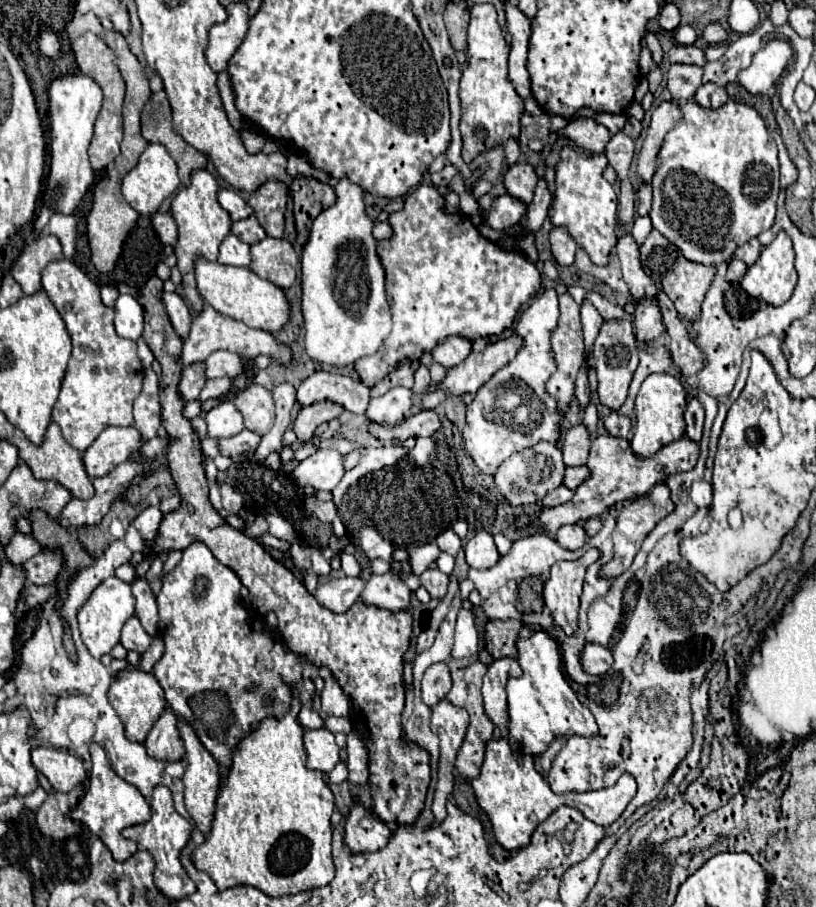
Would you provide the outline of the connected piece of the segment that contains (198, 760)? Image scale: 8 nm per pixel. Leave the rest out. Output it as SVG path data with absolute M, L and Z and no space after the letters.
M178 721L178 731L184 743L184 751L186 751L186 771L184 771L184 797L186 797L186 809L192 815L196 827L208 835L210 833L210 825L212 825L212 817L214 817L214 807L216 807L216 795L218 795L218 787L220 787L220 767L216 763L216 759L206 751L206 747L202 745L202 741L198 739L194 727L186 721Z

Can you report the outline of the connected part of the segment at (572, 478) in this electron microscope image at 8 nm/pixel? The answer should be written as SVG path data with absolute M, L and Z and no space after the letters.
M580 465L580 467L566 467L564 471L564 479L562 479L562 485L564 487L570 487L572 491L588 477L588 467L586 465Z

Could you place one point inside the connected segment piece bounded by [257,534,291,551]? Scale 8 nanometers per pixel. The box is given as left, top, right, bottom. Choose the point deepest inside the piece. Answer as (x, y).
(266, 540)

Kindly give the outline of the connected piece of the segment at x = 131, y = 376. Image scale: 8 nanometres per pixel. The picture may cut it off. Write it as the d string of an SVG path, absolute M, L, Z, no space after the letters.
M66 259L50 261L42 269L42 289L48 293L50 301L56 305L58 313L62 315L66 329L72 337L72 357L68 361L68 371L62 381L60 397L52 409L52 421L60 425L64 439L78 449L80 453L86 451L92 441L112 425L132 425L132 403L142 389L144 369L136 355L136 341L122 339L114 331L114 311L100 301L100 287L88 279L84 271L80 271L74 263Z

